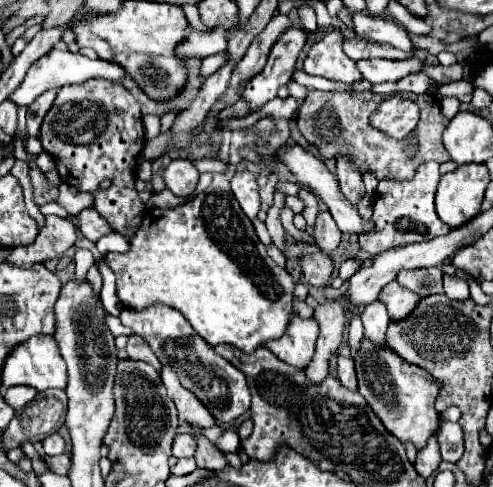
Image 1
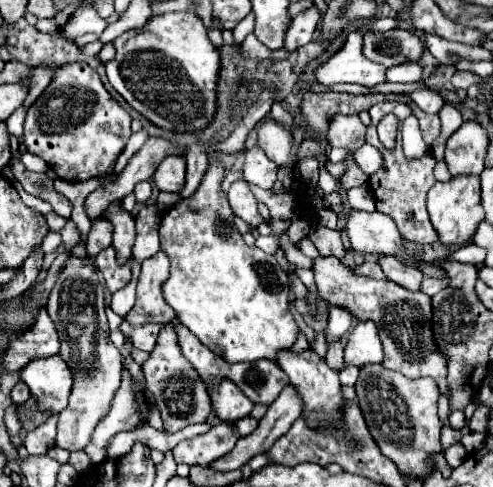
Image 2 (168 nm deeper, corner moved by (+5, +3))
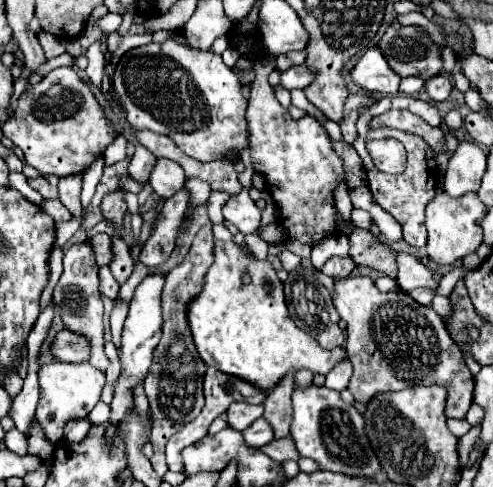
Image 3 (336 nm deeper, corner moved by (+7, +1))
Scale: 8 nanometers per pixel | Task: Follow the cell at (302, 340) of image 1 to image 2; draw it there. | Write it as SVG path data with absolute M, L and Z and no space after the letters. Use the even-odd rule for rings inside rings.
M292 349L280 351L276 363L286 371L286 375L290 377L290 383L300 389L300 395L304 399L302 413L306 415L310 427L316 427L320 421L328 421L328 419L334 419L338 415L336 409L342 403L338 373L334 369L330 369L326 365L326 361L314 349L306 349L302 353L294 353Z

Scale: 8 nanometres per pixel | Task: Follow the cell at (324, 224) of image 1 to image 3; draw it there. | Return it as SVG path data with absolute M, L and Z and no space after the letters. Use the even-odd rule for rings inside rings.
M332 257L326 261L326 265L322 267L322 273L332 277L336 281L336 277L350 277L350 273L356 269L358 265L352 259L342 259L342 257Z

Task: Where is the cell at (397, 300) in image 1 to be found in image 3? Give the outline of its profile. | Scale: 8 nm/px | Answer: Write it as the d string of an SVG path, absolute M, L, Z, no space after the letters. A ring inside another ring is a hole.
M360 275L336 281L334 307L348 323L346 353L354 367L348 389L358 403L366 405L380 393L438 383L448 389L448 417L466 417L472 405L474 375L466 367L462 351L450 337L444 321L432 307L416 303L404 291L382 293L370 277Z

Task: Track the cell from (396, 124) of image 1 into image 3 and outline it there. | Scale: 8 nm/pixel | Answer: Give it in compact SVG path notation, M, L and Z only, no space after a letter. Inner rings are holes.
M365 112L358 117L356 125L358 125L358 137L356 141L352 143L352 147L358 151L358 155L362 157L364 161L364 167L368 171L368 187L376 199L376 203L386 211L390 213L400 225L402 225L402 231L404 231L404 241L412 247L424 247L426 245L426 229L424 229L424 207L428 201L432 201L432 197L436 195L434 193L434 187L436 187L436 175L438 175L438 165L434 161L434 155L430 151L430 147L416 135L410 135L410 133L402 133L402 131L396 131L396 129L370 129L370 113ZM391 137L400 141L404 147L406 147L406 153L408 153L408 163L406 163L406 169L402 175L386 175L382 171L376 169L376 165L372 163L370 155L368 155L368 149L366 149L366 142L368 139L384 139Z

